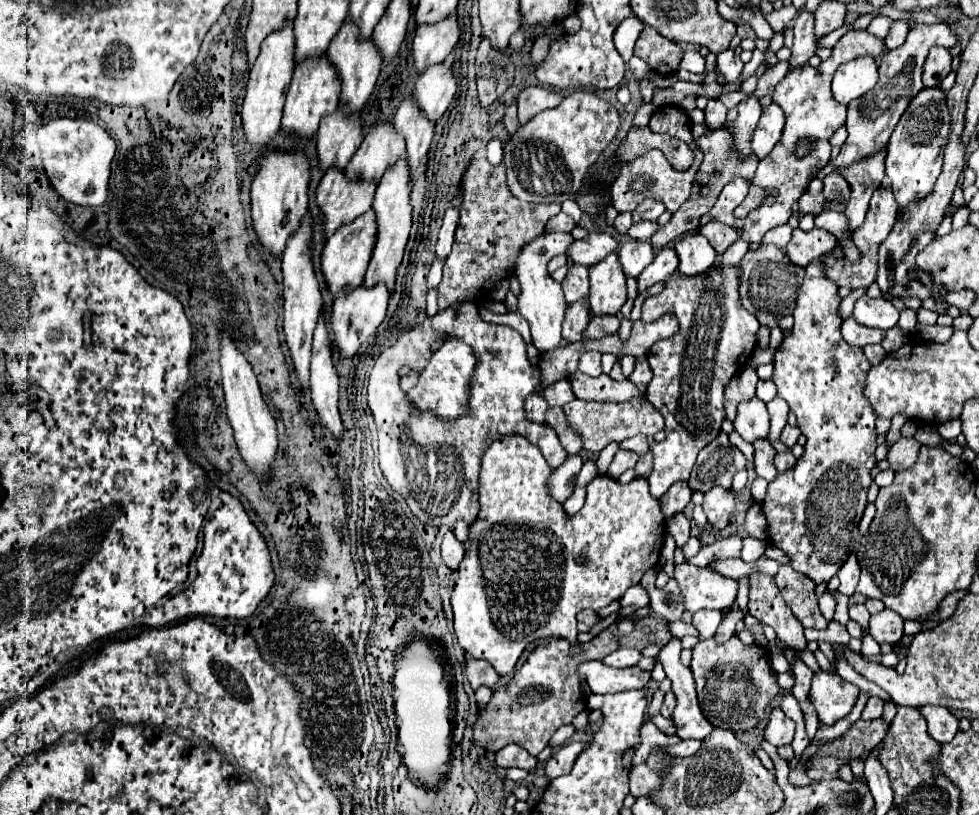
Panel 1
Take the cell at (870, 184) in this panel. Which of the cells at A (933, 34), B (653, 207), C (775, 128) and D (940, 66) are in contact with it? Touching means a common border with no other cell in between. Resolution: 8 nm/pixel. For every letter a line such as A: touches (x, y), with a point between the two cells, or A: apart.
A: touches (858, 161)
B: apart
C: apart
D: apart

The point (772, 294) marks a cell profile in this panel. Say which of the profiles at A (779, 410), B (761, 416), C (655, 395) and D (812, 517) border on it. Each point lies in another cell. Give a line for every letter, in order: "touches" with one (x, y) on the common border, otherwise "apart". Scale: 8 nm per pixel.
A: apart
B: apart
C: touches (741, 301)
D: touches (798, 290)

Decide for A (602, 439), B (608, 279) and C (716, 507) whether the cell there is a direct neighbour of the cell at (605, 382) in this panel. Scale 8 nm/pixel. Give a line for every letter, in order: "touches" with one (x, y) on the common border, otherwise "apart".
A: touches (608, 401)
B: apart
C: apart

